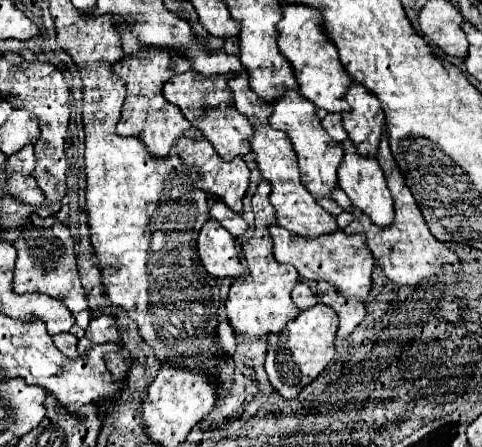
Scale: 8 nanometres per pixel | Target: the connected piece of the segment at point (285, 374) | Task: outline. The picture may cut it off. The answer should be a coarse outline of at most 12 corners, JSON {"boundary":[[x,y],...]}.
{"boundary":[[302,310],[268,336],[268,380],[286,400],[334,356],[338,314]]}

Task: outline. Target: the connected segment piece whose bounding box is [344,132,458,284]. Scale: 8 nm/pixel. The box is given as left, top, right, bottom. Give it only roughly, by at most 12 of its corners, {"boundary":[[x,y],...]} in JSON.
{"boundary":[[388,146],[380,162],[394,198],[390,226],[354,218],[370,252],[396,284],[442,274],[458,256],[436,240]]}

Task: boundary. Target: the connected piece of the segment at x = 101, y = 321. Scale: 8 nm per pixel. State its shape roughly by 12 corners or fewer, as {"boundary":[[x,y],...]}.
{"boundary":[[112,316],[92,318],[80,338],[78,352],[84,354],[92,344],[118,340]]}

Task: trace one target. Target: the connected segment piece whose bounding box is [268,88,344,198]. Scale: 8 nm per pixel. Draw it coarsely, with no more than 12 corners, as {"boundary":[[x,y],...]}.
{"boundary":[[290,88],[270,102],[270,126],[290,136],[314,198],[336,186],[340,142],[316,106]]}

